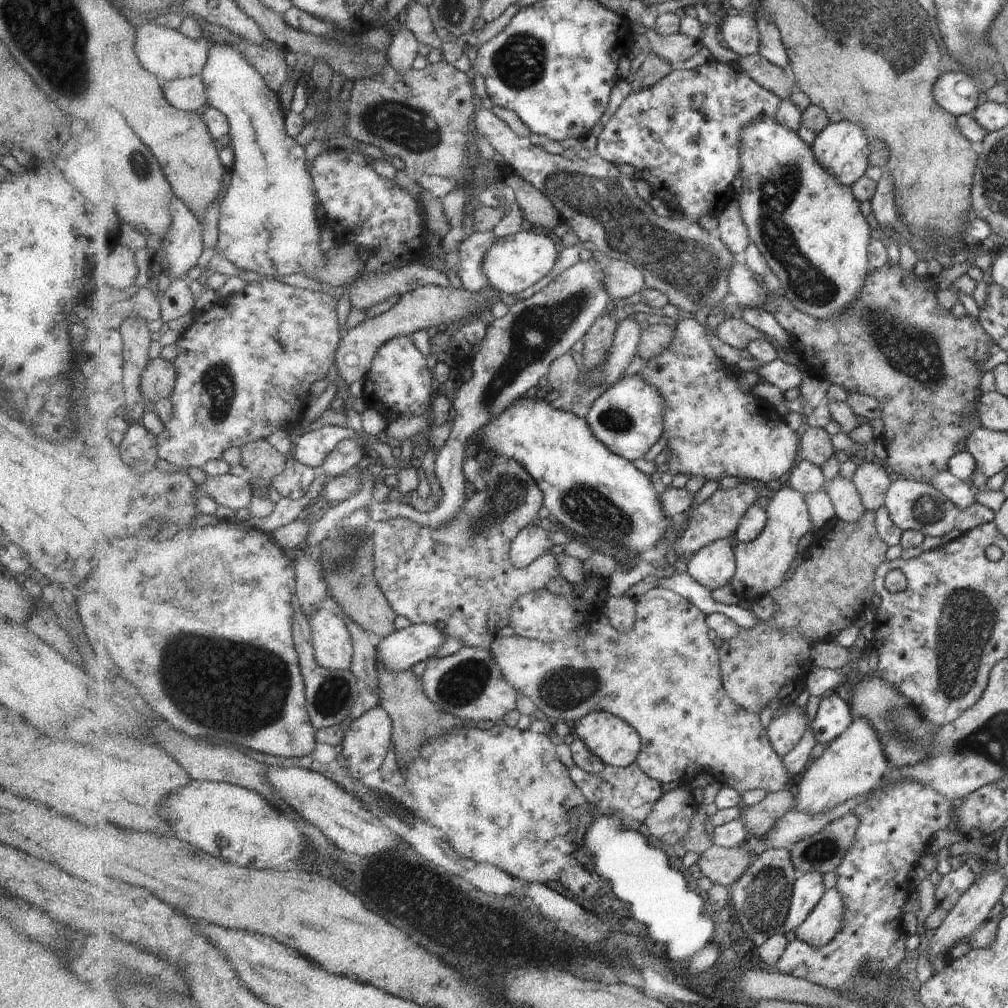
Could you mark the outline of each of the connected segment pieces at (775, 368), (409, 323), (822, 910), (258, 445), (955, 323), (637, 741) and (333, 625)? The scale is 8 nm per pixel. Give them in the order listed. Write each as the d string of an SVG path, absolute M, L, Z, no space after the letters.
M777 359L771 364L764 365L753 361L748 364L747 368L754 370L759 378L765 378L767 382L771 382L782 391L801 386L803 372L796 365L788 365Z
M427 285L405 293L388 311L371 318L367 317L357 326L344 331L335 362L341 385L348 386L357 380L364 380L371 370L377 351L388 340L403 335L409 336L417 330L427 330L439 324L449 324L454 320L484 315L497 302L497 299L499 299L499 291L485 290L485 288L472 293L470 290L455 287Z
M836 888L827 889L806 922L796 928L796 937L814 947L822 948L839 934L845 917L846 906L841 893Z
M266 439L251 441L241 447L240 464L262 479L272 480L285 472L287 459Z
M898 263L889 268L889 265L885 265L881 270L871 271L869 278L867 279L866 286L862 295L854 301L849 308L846 308L841 315L835 316L831 320L821 320L816 317L808 315L806 312L800 311L789 299L785 297L776 297L770 291L768 303L763 310L770 312L787 332L791 332L797 340L805 346L811 348L815 354L815 358L819 362L815 364L809 364L813 366L813 370L820 372L821 377L829 379L832 384L840 384L847 391L847 394L853 393L865 393L875 397L882 408L882 420L884 422L884 429L881 432L881 438L884 441L886 448L886 458L884 460L885 467L896 474L898 478L911 478L918 480L920 478L934 479L937 475L946 470L946 464L949 458L956 452L965 451L965 439L967 435L975 428L980 426L978 416L976 415L974 404L978 396L982 393L979 390L979 378L981 378L982 372L981 364L985 362L991 355L989 354L989 347L995 345L991 336L989 336L978 323L978 319L970 315L965 315L962 318L954 318L946 308L943 308L940 304L937 304L935 300L935 287L936 283L933 282L933 275L929 274L925 277L917 277L912 271L909 274L901 274Z
M595 711L575 723L575 732L584 745L594 752L605 764L620 769L638 762L642 750L642 736L626 720L605 711Z
M327 605L309 620L316 661L329 670L347 670L352 665L354 646L344 618Z

